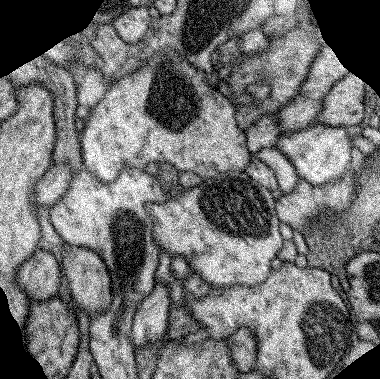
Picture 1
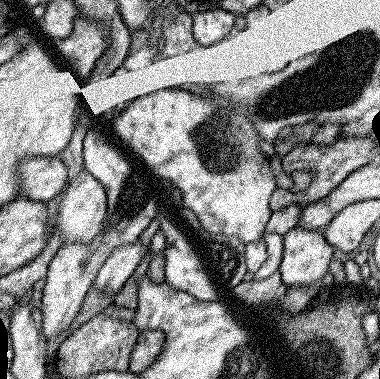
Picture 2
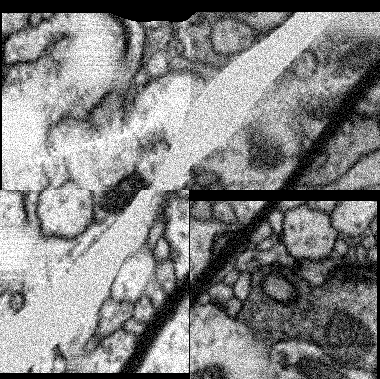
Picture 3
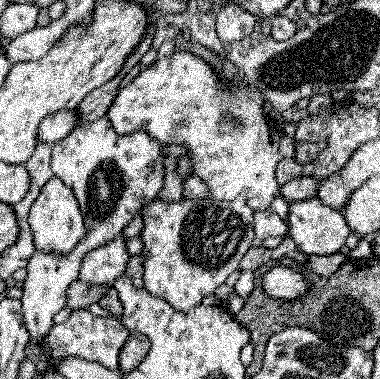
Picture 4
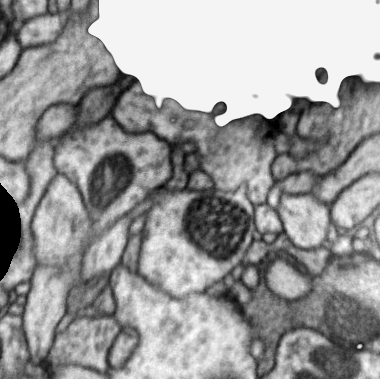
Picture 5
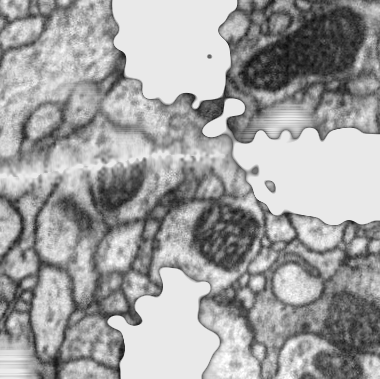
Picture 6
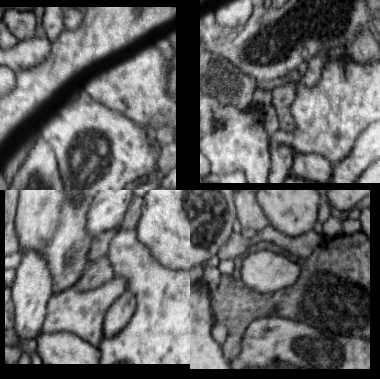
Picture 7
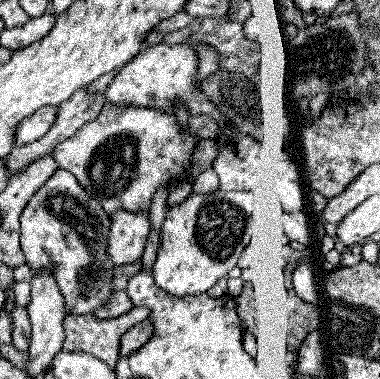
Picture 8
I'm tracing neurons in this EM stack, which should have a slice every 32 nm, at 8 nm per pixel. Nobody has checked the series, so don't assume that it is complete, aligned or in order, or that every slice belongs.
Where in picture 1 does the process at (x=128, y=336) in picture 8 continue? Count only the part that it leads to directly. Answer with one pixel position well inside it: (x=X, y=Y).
(x=243, y=341)

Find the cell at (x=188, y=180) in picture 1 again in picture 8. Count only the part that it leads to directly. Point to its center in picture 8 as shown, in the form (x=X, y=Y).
(x=209, y=182)

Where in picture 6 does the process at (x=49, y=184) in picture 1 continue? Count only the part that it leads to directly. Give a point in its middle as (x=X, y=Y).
(x=45, y=118)

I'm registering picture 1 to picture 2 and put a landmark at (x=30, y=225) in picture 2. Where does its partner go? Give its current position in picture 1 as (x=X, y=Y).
(x=55, y=323)

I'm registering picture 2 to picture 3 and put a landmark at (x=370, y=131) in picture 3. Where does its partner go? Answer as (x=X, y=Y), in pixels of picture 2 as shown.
(x=363, y=147)

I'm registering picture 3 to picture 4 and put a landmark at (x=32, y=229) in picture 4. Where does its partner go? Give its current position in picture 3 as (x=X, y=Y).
(x=36, y=218)

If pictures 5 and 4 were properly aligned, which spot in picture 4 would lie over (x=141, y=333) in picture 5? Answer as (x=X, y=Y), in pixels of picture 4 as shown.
(x=150, y=339)

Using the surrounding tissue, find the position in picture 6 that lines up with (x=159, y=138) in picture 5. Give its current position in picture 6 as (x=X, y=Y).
(x=148, y=139)

